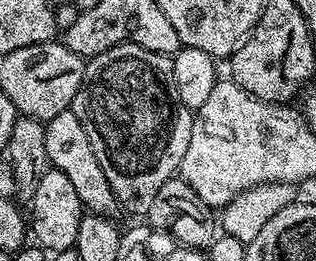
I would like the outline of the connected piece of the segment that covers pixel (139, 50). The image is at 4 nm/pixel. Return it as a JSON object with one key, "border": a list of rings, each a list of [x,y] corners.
{"border":[[[121,43],[87,62],[80,89],[76,93],[72,110],[80,117],[88,133],[88,142],[96,152],[96,161],[112,185],[113,202],[119,203],[130,215],[145,217],[152,209],[152,200],[160,193],[164,181],[175,178],[191,140],[195,112],[178,100],[173,91],[174,61],[169,55],[149,51],[135,43]]]}

